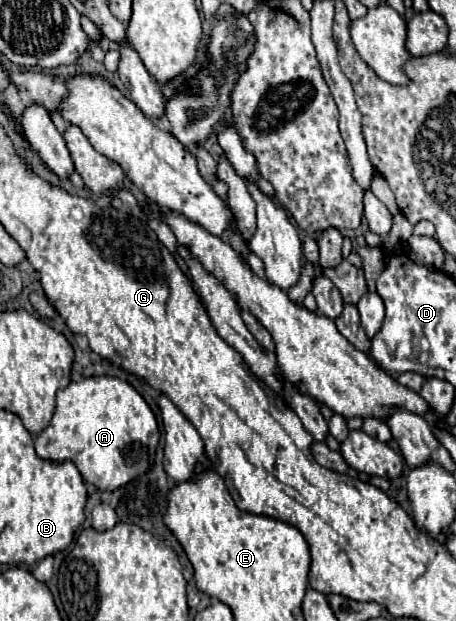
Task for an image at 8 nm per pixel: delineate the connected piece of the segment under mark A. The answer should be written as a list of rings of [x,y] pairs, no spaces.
[[[91,376],[79,382],[71,382],[67,388],[57,392],[55,414],[51,424],[35,438],[35,452],[39,458],[51,462],[71,460],[85,482],[97,486],[99,490],[117,490],[151,468],[159,436],[161,434],[155,414],[133,386],[113,376]]]

